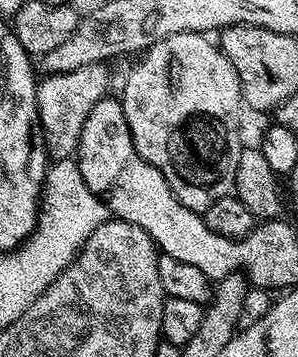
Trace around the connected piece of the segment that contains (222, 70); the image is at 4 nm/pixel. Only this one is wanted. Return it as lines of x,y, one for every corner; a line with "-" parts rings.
185,32
170,34
149,44
140,56
144,57
128,71
121,94
125,119
139,157
161,171
182,205
200,215
218,197
226,197
232,192
241,152
239,133
235,130
243,105
241,83
237,71
233,71
233,63
229,63
222,48
210,39
202,32

